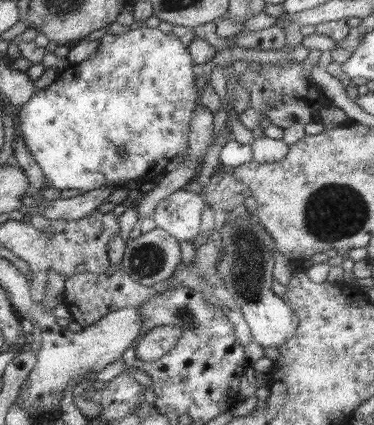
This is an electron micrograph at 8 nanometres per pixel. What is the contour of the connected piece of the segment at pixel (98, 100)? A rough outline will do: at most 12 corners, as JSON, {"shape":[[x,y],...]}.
{"shape":[[158,27],[106,33],[18,110],[56,190],[154,181],[201,90]]}

